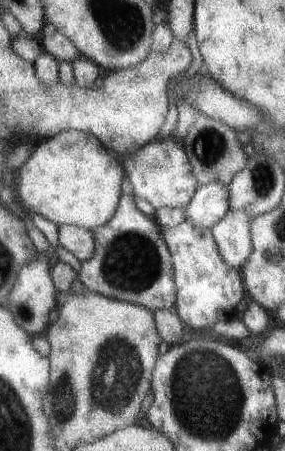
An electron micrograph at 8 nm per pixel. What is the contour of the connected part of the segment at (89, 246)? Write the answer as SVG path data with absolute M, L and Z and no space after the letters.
M61 225L59 239L60 244L81 263L91 260L95 254L95 235L86 228L75 225Z

